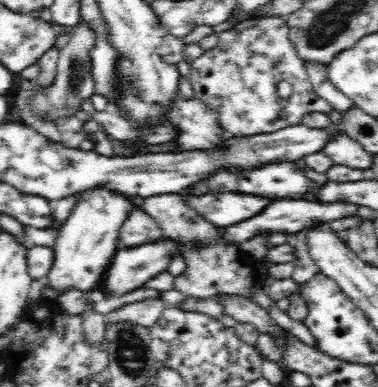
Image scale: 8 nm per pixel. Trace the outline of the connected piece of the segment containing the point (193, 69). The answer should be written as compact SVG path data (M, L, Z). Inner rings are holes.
M265 17L248 19L232 25L218 33L215 47L203 51L197 59L190 62L188 76L195 98L210 105L216 112L227 137L231 135L268 134L301 123L305 114L333 111L331 104L315 93L308 78L305 62L297 56L295 46L289 40L289 26L285 17ZM279 83L291 87L289 97L279 95Z

